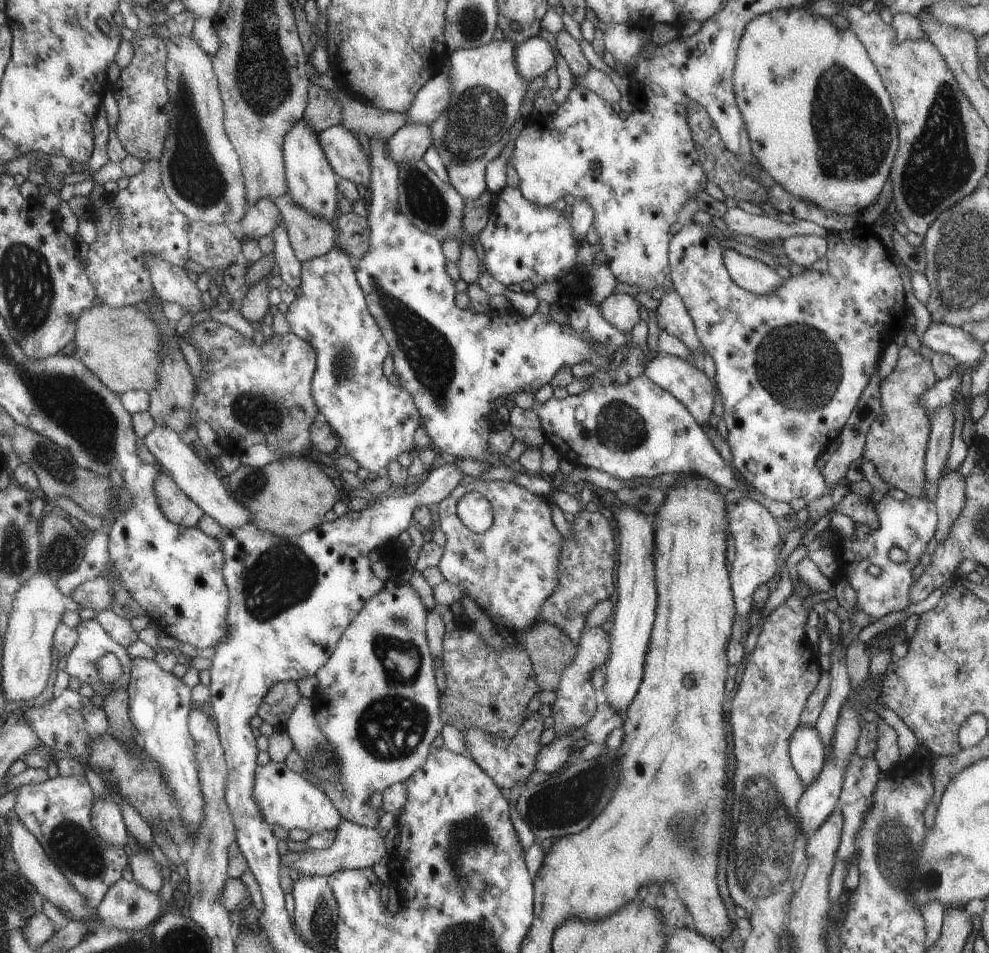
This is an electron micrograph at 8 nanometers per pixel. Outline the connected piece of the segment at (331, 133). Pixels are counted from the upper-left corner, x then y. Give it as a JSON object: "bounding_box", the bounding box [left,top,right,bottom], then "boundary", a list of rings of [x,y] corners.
{"bounding_box":[317,123,371,187],"boundary":[[[339,123],[324,128],[318,132],[317,138],[319,139],[321,150],[324,151],[325,158],[328,159],[329,166],[336,171],[339,178],[347,179],[353,184],[361,184],[363,187],[371,186],[371,160],[365,155],[361,149],[361,145],[357,141],[355,135]]]}

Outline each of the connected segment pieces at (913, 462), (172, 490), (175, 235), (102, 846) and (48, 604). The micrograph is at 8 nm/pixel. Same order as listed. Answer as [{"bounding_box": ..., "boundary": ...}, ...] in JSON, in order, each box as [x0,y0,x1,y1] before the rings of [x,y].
[{"bounding_box":[862,345,937,499],"boundary":[[[906,345],[899,347],[895,367],[891,374],[880,382],[880,411],[868,428],[862,450],[862,457],[873,462],[875,470],[883,482],[887,482],[892,488],[898,488],[907,496],[916,499],[922,498],[924,489],[924,454],[931,422],[926,410],[920,405],[920,398],[937,381],[930,360],[925,360],[919,351],[913,351]]]},{"bounding_box":[156,469,206,528],"boundary":[[[161,469],[157,477],[156,493],[165,516],[179,526],[195,528],[206,514],[167,470]]]},{"bounding_box":[87,161,190,307],"boundary":[[[159,161],[144,163],[143,173],[130,178],[129,185],[116,195],[106,195],[106,203],[98,209],[92,219],[96,229],[96,239],[89,245],[87,252],[89,278],[96,288],[97,297],[112,307],[130,307],[146,302],[154,294],[154,282],[148,269],[147,254],[152,253],[158,258],[180,267],[187,266],[190,258],[190,218],[183,214],[172,198],[167,194],[162,179]]]},{"bounding_box":[15,775,130,907],"boundary":[[[59,775],[54,779],[47,779],[45,782],[34,785],[23,785],[17,788],[15,813],[19,820],[40,840],[45,847],[48,855],[57,863],[61,872],[71,881],[76,889],[88,900],[88,903],[95,907],[103,902],[107,891],[123,878],[123,870],[129,866],[130,857],[123,847],[114,847],[104,838],[101,838],[100,832],[92,822],[92,808],[96,801],[96,794],[85,775],[62,777]]]},{"bounding_box":[2,570,81,702],"boundary":[[[43,570],[17,591],[2,658],[2,688],[9,701],[27,702],[45,690],[53,674],[54,636],[61,624],[61,616],[68,610],[79,612],[81,608],[74,596],[63,593],[55,578]]]}]

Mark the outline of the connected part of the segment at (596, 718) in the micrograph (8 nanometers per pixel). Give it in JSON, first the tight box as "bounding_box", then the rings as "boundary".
{"bounding_box":[583,699,624,744],"boundary":[[[599,699],[593,716],[584,724],[583,739],[587,739],[590,742],[597,744],[604,744],[606,736],[613,730],[613,728],[619,728],[622,726],[624,716],[621,716],[612,706],[607,705],[605,702]]]}

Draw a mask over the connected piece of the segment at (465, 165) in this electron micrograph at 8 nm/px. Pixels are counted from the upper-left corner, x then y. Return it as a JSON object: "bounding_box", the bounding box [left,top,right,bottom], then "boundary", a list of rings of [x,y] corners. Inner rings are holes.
{"bounding_box":[446,158,489,199],"boundary":[[[476,158],[465,162],[450,162],[446,166],[448,182],[464,198],[476,199],[486,190],[484,170],[489,158]]]}

